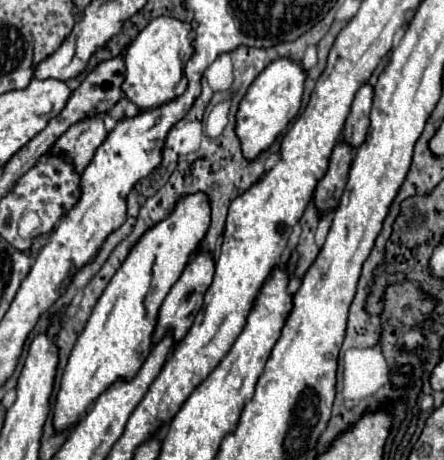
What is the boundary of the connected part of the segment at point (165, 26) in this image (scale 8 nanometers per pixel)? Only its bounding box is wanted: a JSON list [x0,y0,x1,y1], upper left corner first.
[123,17,193,109]

